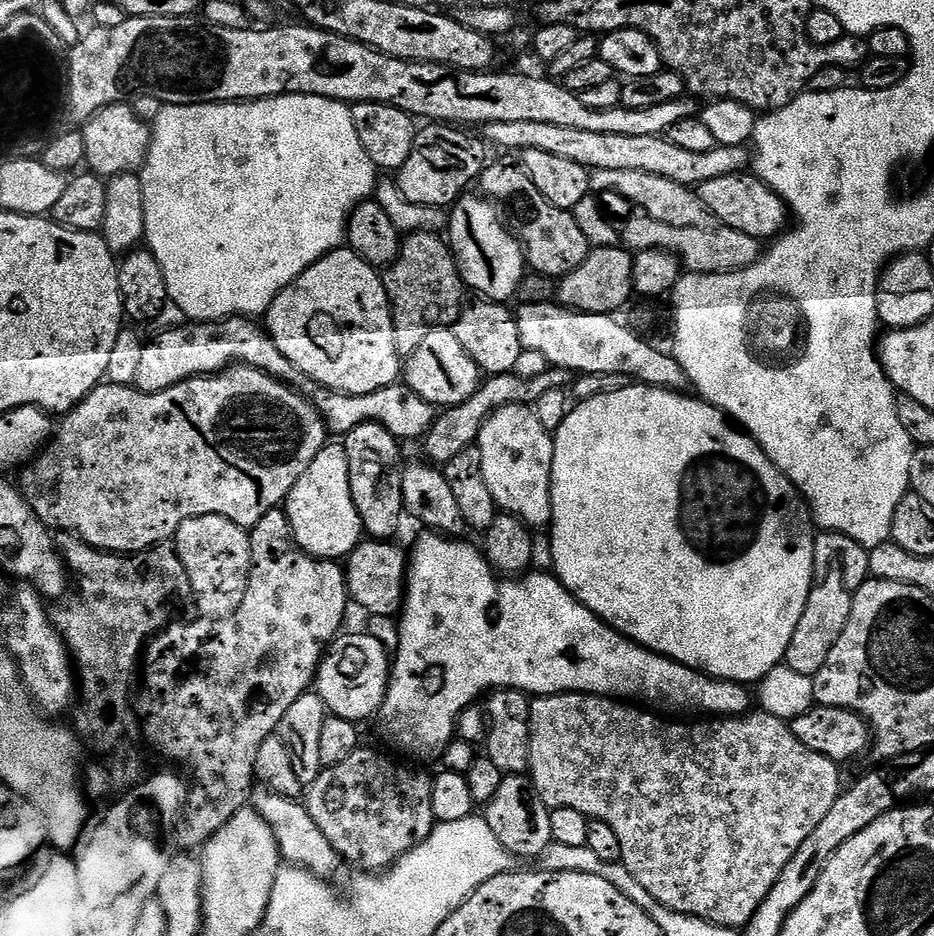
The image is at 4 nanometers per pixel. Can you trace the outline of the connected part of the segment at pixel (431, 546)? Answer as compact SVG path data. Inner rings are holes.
M424 535L428 536L417 542L412 553L412 585L402 609L404 641L400 644L400 657L397 655L394 660L394 677L382 709L389 738L410 755L439 761L457 735L461 714L477 703L483 692L493 690L515 690L536 698L583 692L639 702L668 714L704 712L700 714L712 718L743 716L753 707L753 693L751 696L745 685L707 676L635 644L595 616L555 575L532 570L519 578L504 578L497 588L492 588L494 568L481 549L479 552L464 538Z

